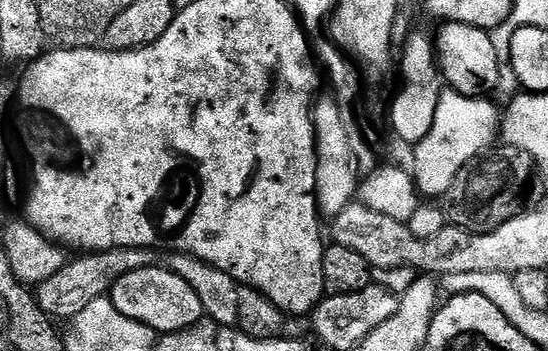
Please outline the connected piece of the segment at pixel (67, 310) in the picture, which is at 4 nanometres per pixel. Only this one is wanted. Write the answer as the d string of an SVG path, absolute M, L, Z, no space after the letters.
M112 249L111 251L88 253L78 257L81 257L78 261L70 260L63 267L63 271L51 275L51 279L36 286L37 305L51 319L78 317L79 314L84 313L87 307L98 304L104 298L101 296L104 293L106 296L112 290L115 282L123 279L123 275L158 264L158 254L152 249Z

